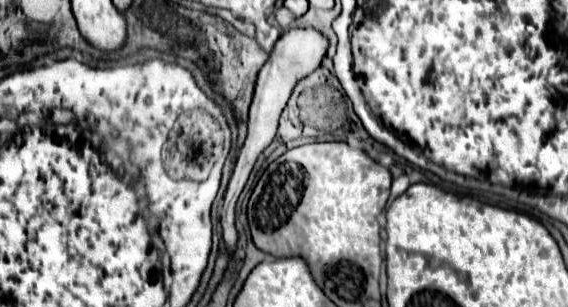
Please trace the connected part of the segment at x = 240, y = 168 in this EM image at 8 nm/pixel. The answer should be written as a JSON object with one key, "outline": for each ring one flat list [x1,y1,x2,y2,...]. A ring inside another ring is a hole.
{"outline":[[291,29,287,33,283,33,279,37,279,41,275,43,273,51,271,51,271,61,267,61,267,65,261,69,257,85,255,85,255,95,253,95,253,103,249,109,249,133,247,139,239,151,237,163,235,163,235,171,231,175,227,193,225,193,225,203,221,207,221,229,223,229,223,243,225,249,229,253,229,257,233,257,235,249,237,249,237,227,235,227,235,203,249,179,249,173,257,161,257,157,263,153,263,149,273,141,275,131,277,131,277,121,279,115,283,111,283,107,287,105,291,91,295,87,295,81,299,77,305,77,309,73,315,71,315,67,321,65,321,59,327,51,327,39,313,31,313,29]]}

